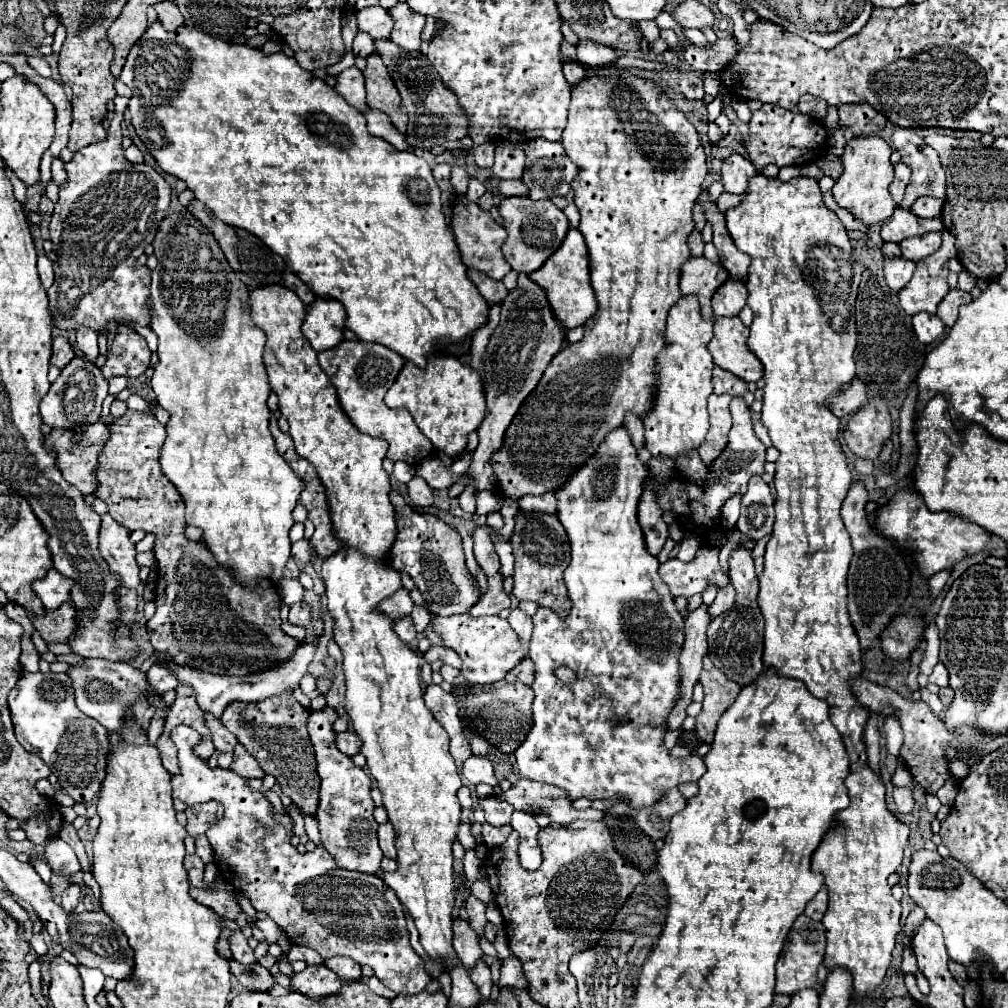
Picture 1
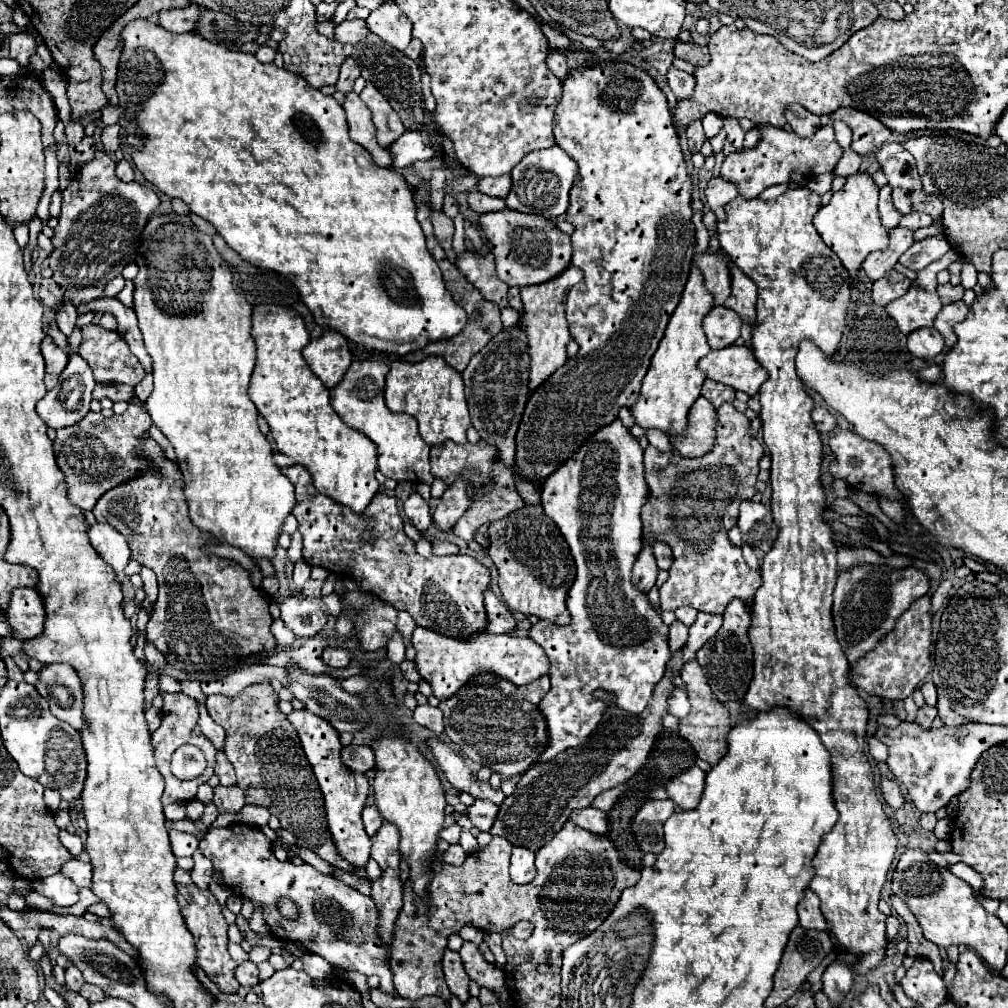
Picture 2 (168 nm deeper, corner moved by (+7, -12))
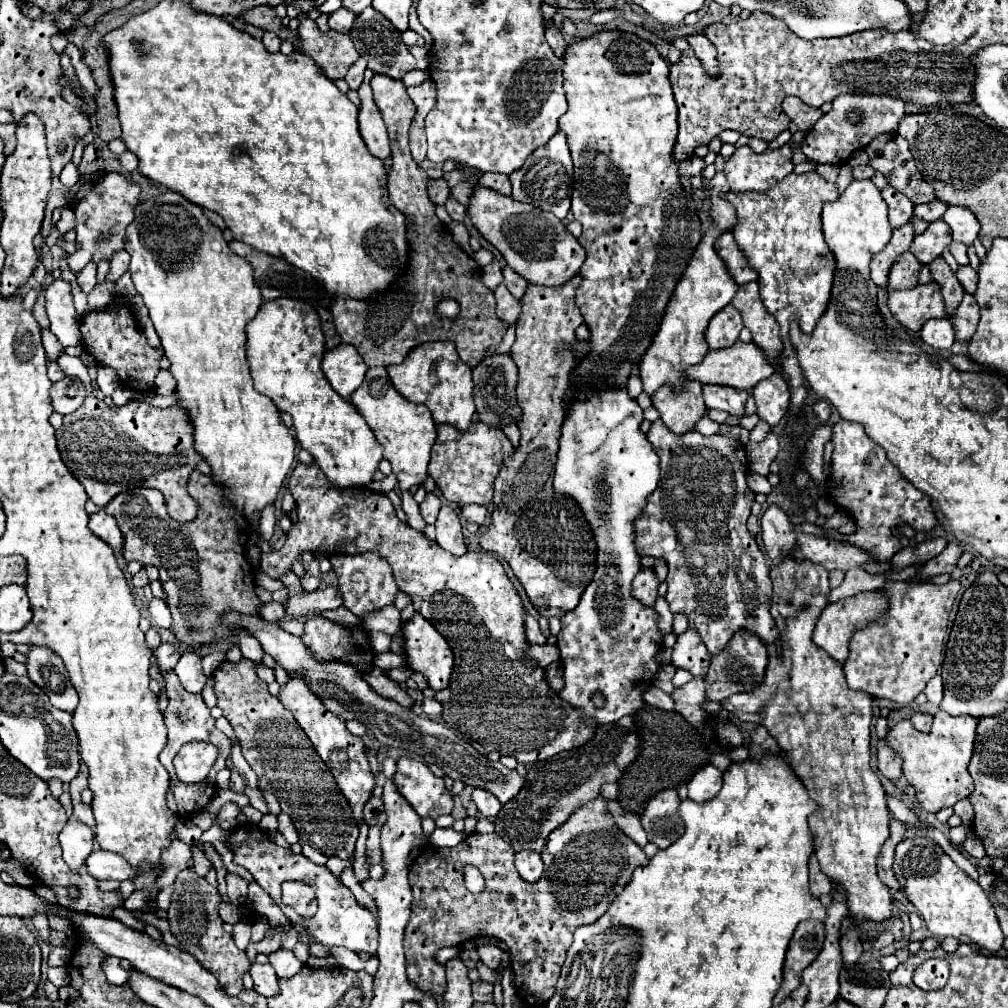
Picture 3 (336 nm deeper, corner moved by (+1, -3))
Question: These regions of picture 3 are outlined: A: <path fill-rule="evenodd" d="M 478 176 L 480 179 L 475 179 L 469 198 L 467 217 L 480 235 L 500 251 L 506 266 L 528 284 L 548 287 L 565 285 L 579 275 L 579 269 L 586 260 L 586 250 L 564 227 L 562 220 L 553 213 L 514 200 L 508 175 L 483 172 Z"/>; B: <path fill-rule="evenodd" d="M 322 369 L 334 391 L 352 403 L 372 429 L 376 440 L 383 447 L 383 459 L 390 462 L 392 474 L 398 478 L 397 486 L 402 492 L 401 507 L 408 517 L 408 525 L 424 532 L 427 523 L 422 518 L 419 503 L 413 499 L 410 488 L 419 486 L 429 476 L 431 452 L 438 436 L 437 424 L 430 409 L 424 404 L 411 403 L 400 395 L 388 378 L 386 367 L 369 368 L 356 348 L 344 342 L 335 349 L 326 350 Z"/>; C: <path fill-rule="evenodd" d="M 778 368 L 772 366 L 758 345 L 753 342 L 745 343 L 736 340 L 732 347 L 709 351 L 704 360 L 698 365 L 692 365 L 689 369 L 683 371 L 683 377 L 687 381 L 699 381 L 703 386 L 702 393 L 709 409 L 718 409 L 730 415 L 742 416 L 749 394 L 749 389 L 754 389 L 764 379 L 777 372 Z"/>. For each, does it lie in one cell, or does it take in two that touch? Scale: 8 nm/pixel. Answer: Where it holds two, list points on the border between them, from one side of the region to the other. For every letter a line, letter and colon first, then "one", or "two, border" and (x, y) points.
A: two, border (475, 182), (493, 188), (510, 196)
B: two, border (369, 368), (365, 372), (362, 383), (350, 396), (349, 402)
C: two, border (702, 385), (707, 383), (723, 384), (747, 391)

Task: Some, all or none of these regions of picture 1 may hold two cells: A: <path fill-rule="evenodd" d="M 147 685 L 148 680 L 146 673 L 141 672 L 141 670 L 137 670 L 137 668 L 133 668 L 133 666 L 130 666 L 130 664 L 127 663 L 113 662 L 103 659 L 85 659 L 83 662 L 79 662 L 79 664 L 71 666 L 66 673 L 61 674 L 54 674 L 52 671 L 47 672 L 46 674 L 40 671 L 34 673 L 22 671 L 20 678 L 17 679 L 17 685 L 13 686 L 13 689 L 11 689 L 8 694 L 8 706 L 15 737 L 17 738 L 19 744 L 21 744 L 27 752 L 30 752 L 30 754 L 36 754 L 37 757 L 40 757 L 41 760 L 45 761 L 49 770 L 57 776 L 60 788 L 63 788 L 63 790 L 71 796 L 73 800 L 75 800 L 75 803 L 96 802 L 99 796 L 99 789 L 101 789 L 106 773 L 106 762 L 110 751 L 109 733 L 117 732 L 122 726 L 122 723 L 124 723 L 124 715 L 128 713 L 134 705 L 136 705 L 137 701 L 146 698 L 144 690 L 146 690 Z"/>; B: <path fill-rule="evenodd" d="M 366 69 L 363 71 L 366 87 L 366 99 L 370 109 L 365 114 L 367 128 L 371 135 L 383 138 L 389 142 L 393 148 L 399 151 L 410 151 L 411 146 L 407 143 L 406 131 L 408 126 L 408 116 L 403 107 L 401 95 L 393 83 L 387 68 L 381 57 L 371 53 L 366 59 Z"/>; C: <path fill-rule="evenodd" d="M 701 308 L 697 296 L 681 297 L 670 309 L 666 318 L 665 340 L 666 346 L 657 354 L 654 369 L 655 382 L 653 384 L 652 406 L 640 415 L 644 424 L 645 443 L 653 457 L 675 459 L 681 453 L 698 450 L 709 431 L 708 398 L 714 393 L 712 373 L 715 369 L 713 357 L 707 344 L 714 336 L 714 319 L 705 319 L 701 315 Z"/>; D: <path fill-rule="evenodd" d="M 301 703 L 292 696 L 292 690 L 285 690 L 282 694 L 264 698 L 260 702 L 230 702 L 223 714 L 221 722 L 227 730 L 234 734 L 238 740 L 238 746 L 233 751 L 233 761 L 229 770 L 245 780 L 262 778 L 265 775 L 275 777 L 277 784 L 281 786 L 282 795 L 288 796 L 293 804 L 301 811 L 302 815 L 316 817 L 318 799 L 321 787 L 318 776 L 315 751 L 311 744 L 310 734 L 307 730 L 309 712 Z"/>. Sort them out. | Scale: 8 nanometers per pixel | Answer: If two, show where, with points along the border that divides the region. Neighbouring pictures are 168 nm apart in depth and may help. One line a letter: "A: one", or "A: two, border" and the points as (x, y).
A: two, border (65, 673), (68, 675), (71, 683), (74, 704), (86, 715), (96, 719), (110, 732)
B: two, border (370, 109), (378, 109), (400, 131), (405, 133)
C: one
D: two, border (238, 745), (256, 761), (266, 774)

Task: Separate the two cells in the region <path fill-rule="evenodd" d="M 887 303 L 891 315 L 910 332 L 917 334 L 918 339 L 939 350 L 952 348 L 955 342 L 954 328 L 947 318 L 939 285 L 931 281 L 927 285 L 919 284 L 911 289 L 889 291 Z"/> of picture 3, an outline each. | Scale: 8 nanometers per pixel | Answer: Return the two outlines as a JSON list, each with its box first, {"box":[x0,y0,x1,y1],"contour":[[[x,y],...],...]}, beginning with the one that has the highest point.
[{"box":[887,281,947,334],"contour":[[[933,281],[911,289],[889,291],[887,303],[891,315],[915,334],[919,333],[929,320],[947,317],[939,285]]]},{"box":[917,317,955,350],"contour":[[[947,317],[929,320],[917,333],[917,337],[939,350],[950,349],[955,342],[954,328]]]}]

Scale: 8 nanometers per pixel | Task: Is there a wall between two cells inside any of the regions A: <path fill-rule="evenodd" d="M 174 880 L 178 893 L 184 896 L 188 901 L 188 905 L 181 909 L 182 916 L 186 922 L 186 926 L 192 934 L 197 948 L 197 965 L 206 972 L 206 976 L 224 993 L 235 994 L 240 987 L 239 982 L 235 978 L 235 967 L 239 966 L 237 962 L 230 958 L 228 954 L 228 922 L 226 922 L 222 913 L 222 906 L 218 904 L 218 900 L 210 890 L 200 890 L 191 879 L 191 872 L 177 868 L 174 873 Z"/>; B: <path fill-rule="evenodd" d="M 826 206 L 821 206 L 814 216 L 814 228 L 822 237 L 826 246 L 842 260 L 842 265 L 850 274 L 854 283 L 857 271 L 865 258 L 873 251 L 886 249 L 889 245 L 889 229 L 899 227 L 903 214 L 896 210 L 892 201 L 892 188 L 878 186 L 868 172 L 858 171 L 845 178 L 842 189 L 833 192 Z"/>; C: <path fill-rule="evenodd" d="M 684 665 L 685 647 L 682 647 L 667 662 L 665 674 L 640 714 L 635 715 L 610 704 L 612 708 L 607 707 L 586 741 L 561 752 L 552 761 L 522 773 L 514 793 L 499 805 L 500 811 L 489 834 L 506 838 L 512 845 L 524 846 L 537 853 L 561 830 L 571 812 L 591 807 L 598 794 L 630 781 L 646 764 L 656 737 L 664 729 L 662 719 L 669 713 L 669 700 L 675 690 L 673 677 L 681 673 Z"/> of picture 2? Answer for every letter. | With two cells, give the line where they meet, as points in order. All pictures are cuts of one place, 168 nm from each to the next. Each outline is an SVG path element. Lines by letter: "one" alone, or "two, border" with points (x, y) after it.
A: one
B: two, border (880, 188), (877, 209), (881, 223), (888, 229)
C: one

